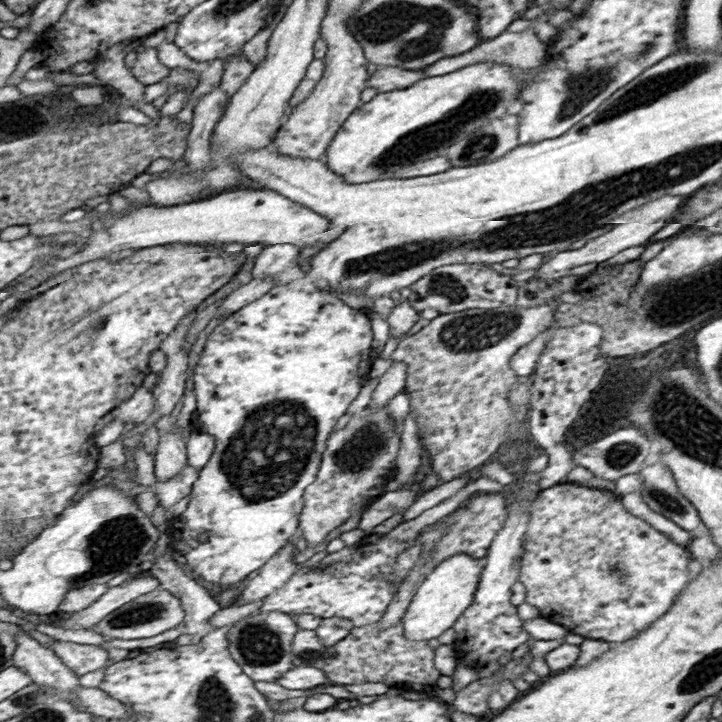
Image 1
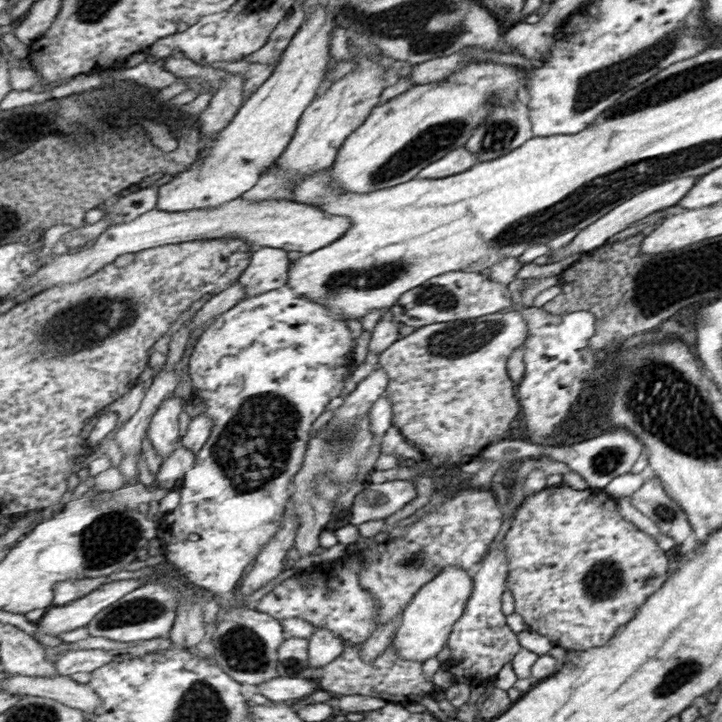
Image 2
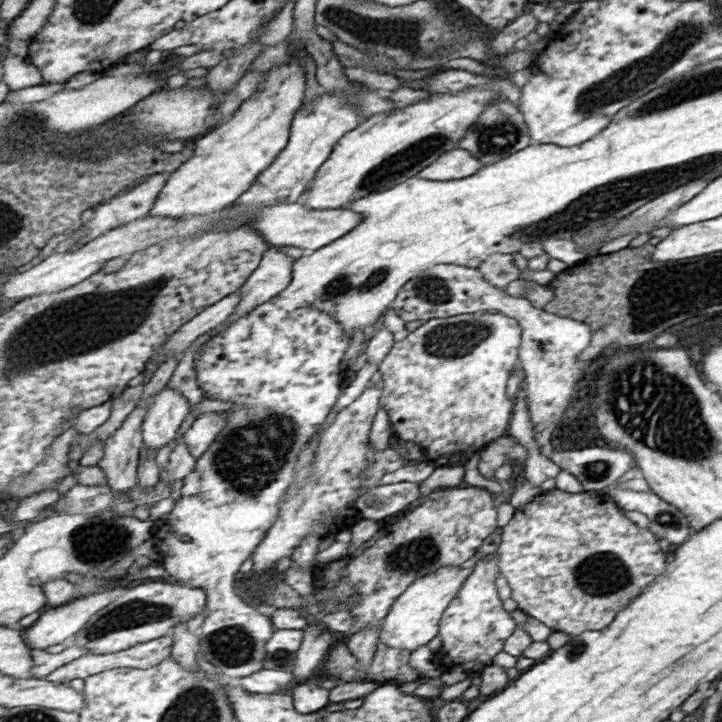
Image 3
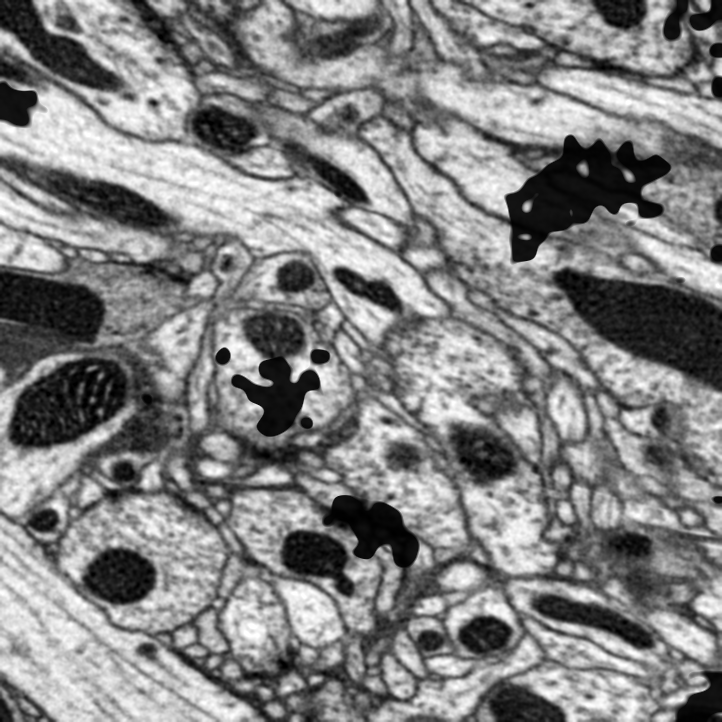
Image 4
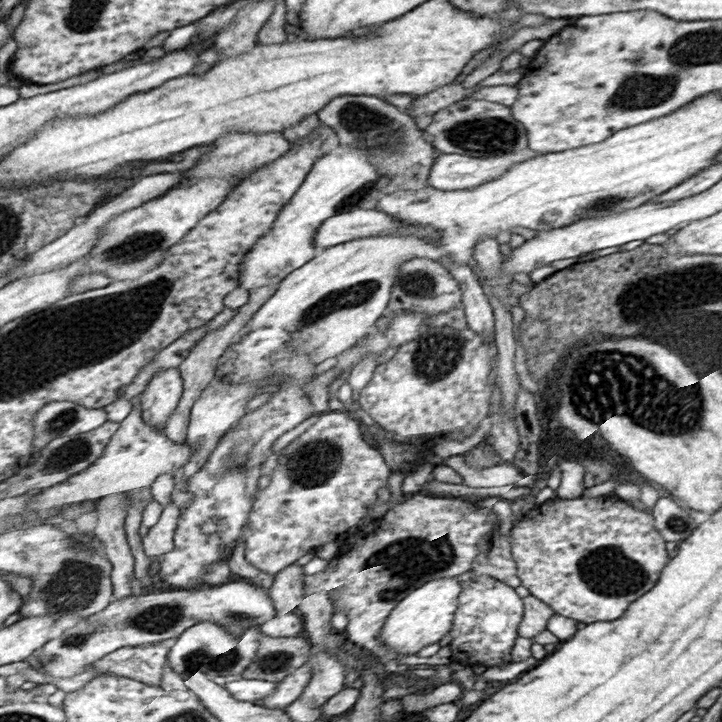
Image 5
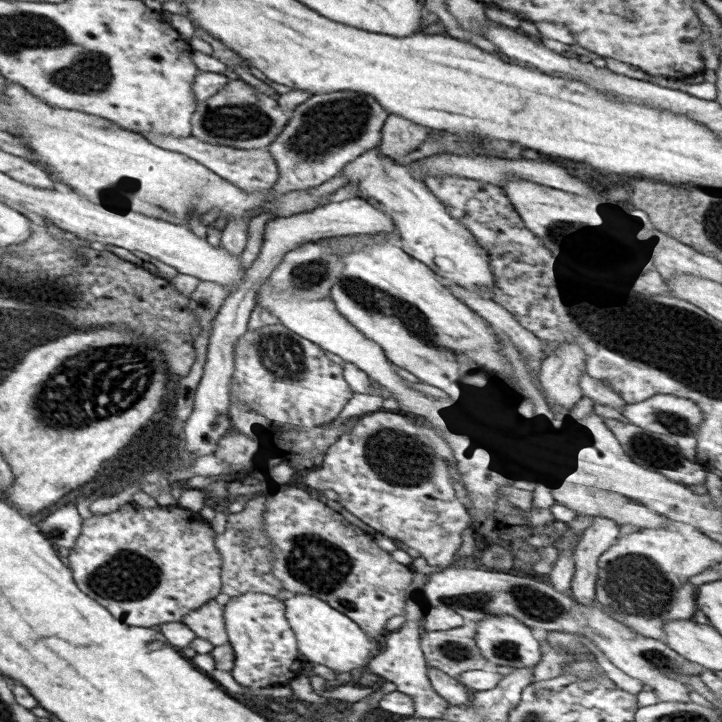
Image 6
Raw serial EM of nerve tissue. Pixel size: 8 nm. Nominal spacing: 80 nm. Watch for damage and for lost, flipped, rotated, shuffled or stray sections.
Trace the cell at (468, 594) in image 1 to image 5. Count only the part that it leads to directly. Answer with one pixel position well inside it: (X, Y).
(422, 619)

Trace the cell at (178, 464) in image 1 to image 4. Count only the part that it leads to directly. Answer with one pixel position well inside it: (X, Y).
(563, 407)

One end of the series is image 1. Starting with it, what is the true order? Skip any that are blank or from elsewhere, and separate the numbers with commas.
1, 2, 3, 4, 5, 6

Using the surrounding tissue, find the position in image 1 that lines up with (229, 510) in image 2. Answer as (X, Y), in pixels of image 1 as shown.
(237, 518)

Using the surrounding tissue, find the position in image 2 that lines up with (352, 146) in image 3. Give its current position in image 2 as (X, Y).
(356, 144)

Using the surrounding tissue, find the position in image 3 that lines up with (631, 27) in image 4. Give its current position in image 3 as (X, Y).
(83, 28)

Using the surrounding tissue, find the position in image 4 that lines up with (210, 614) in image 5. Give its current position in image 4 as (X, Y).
(488, 590)

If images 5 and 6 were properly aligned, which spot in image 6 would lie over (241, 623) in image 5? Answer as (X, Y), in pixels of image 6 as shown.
(462, 605)

